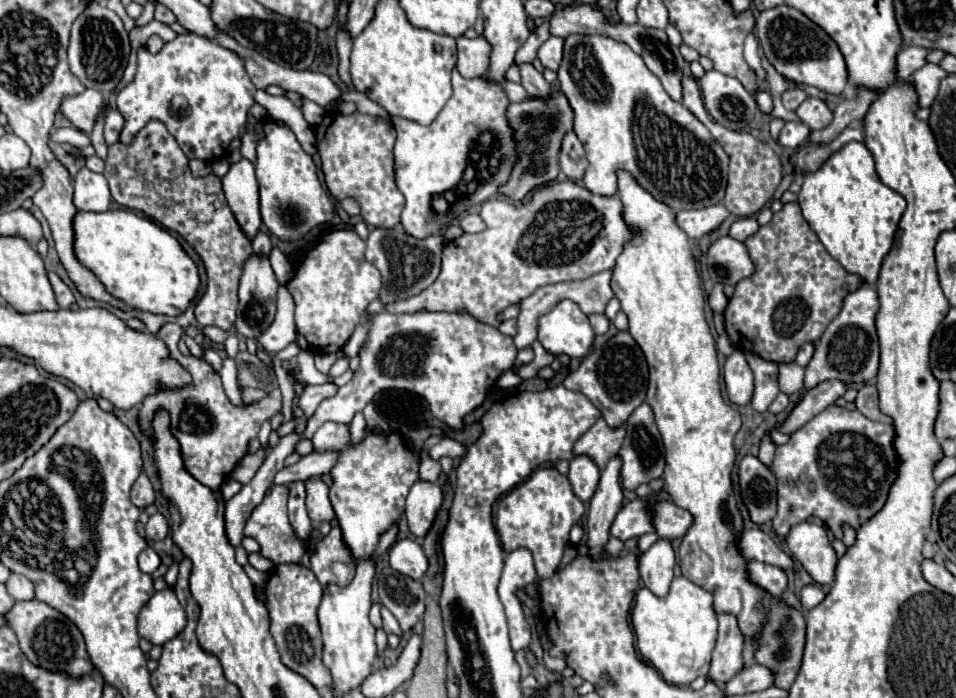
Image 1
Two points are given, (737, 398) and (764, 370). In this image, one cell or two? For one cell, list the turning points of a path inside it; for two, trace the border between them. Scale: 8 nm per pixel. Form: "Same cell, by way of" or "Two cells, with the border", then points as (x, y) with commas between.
Two cells, with the border (743, 352), (745, 358), (747, 359), (747, 364), (749, 364), (749, 368), (751, 368), (754, 376), (754, 394), (750, 404)

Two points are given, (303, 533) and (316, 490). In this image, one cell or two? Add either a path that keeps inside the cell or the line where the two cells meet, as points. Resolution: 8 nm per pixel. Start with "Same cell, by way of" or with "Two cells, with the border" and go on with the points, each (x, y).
Two cells, with the border (305, 481), (305, 506), (309, 518), (311, 519), (311, 522), (314, 524), (315, 528)

